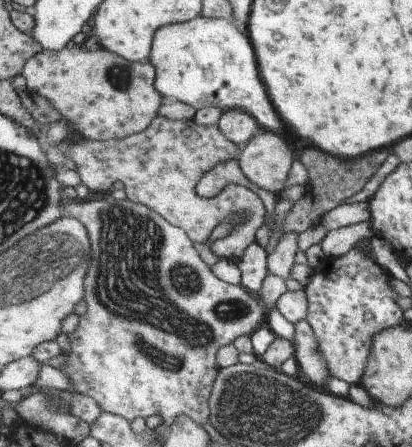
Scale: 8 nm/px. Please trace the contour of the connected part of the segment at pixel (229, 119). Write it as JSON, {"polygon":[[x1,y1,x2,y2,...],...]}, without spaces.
{"polygon":[[239,108,228,109,219,118,222,132,236,144,246,144,261,129,258,121,246,111]]}

